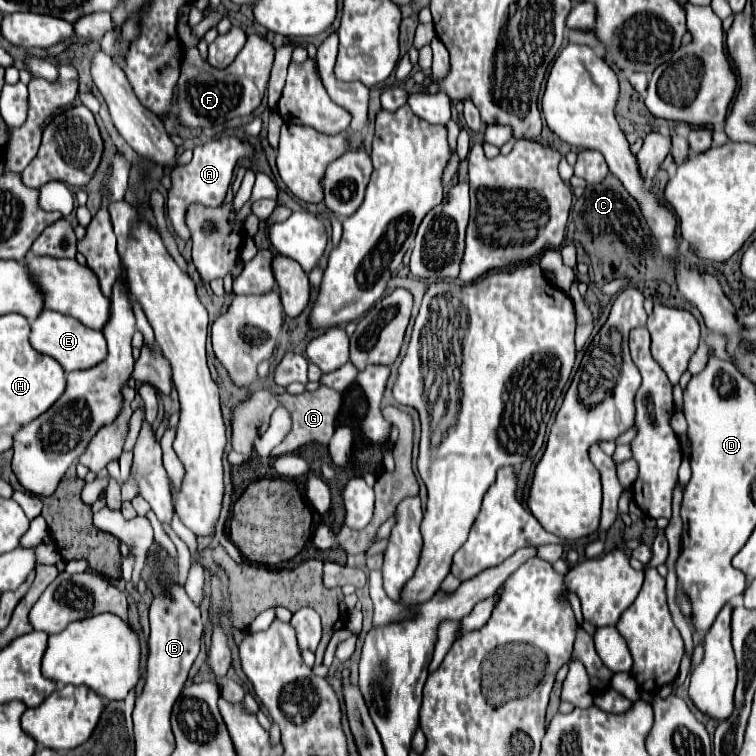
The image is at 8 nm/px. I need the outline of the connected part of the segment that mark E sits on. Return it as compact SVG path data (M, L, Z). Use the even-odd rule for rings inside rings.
M42 309L38 313L38 317L30 323L30 345L36 351L56 359L66 373L94 367L106 355L106 343L104 343L104 335L100 331L88 329L78 319L52 311L52 309Z

